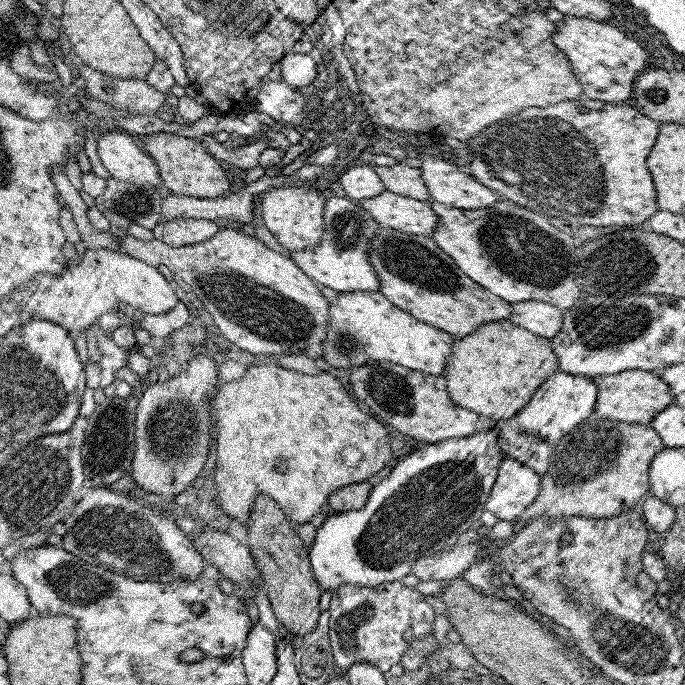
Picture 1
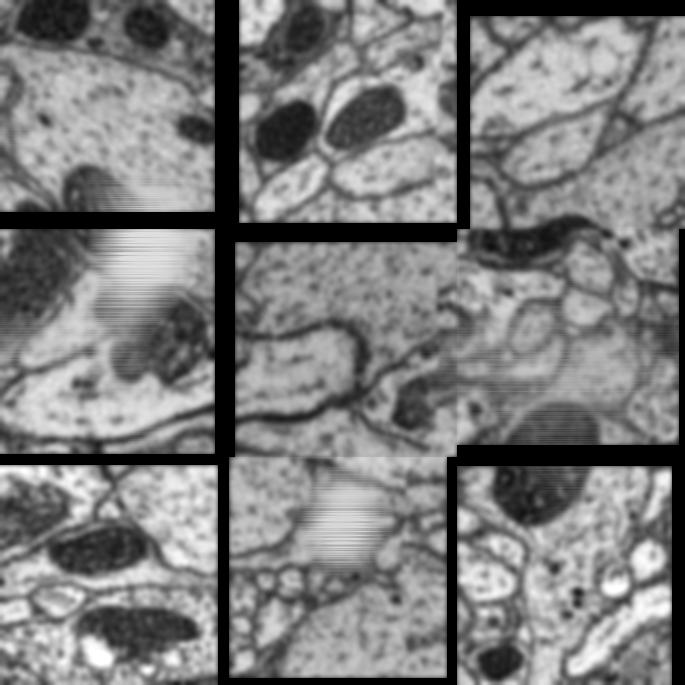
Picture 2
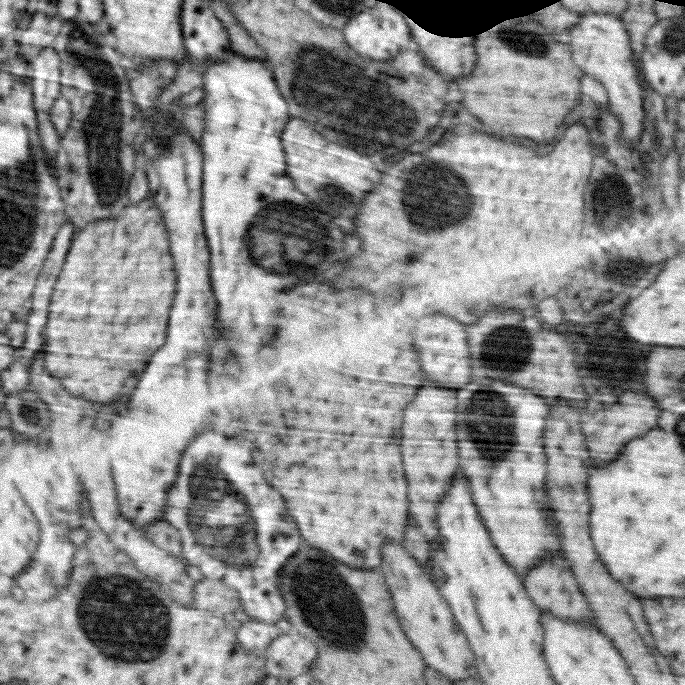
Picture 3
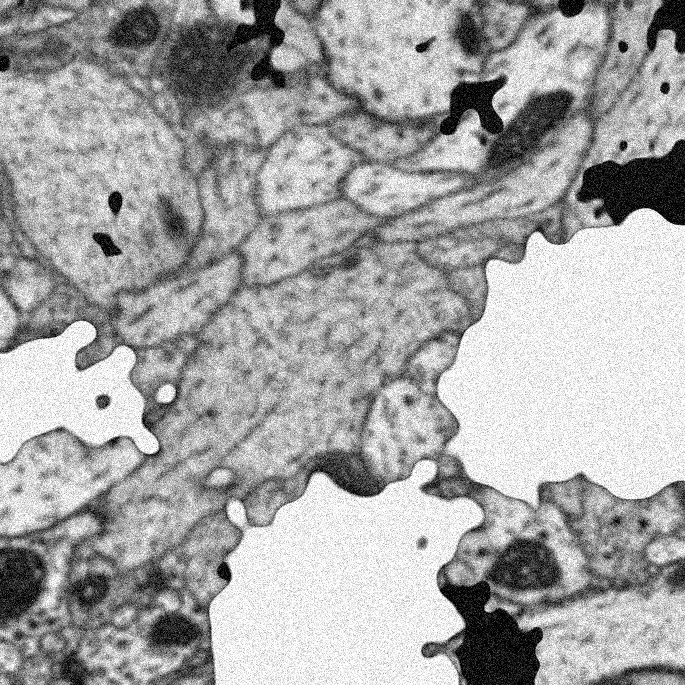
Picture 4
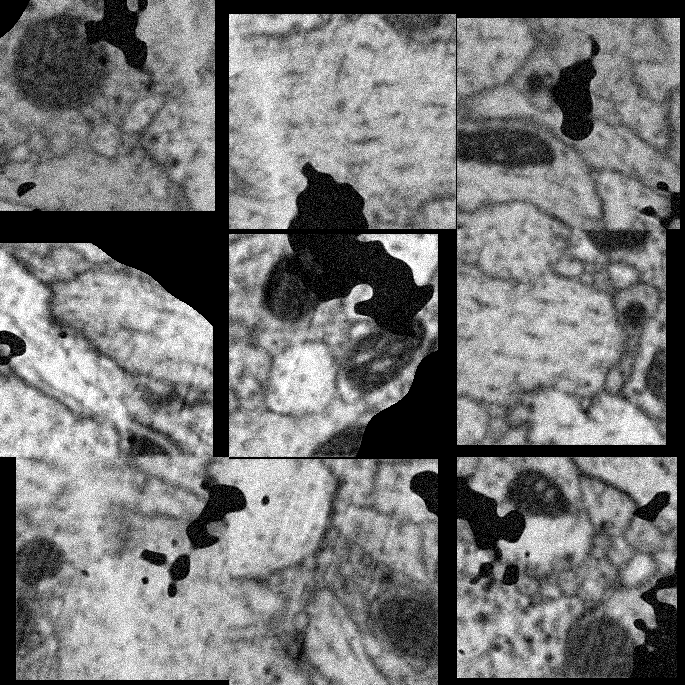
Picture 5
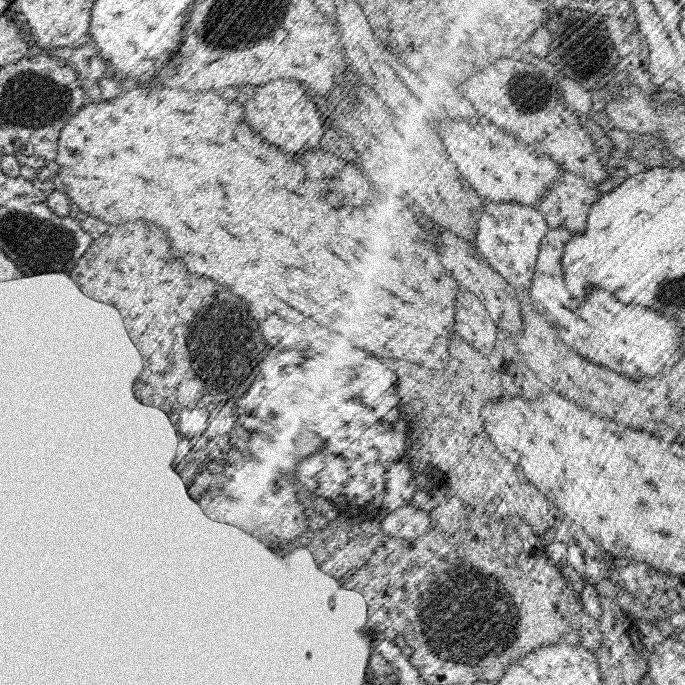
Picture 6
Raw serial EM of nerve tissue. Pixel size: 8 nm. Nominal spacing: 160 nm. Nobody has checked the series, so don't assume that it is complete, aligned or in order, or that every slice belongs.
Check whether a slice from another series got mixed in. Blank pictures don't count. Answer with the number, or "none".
1

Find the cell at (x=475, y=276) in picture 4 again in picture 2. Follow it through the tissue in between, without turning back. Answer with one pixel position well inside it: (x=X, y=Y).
(x=586, y=227)

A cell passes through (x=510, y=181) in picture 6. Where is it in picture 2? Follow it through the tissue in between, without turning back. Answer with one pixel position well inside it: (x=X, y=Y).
(x=431, y=88)

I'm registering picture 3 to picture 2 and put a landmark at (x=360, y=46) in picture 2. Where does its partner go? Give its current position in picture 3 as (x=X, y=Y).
(x=578, y=433)

